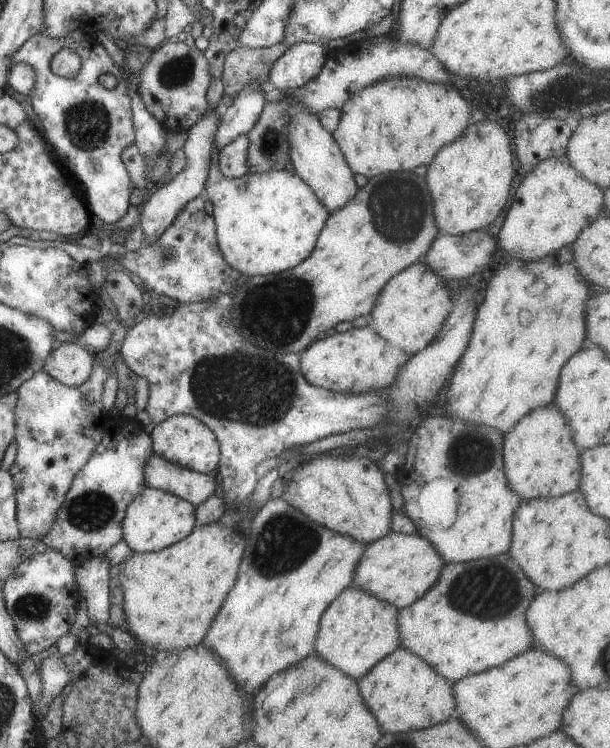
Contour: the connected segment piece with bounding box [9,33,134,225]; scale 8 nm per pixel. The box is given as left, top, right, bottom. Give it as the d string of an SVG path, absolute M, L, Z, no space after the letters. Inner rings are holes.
M35 33L19 46L10 58L9 69L11 65L20 62L27 63L35 73L35 82L29 97L31 98L32 108L37 114L39 122L41 122L44 141L53 148L61 166L65 166L85 187L85 207L89 214L100 218L105 225L110 225L119 220L130 205L129 194L134 189L129 175L127 175L127 170L119 157L121 150L134 142L132 106L124 72L114 62L111 62L111 58L103 49L103 46L93 39L75 42L67 37L53 38L45 36L43 33ZM65 47L74 50L77 56L80 56L79 72L72 79L54 75L49 68L51 57L59 52L59 49ZM103 73L112 74L117 78L117 86L112 90L103 88L97 81L97 77Z

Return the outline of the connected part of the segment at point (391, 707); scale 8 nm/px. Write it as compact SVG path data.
M397 647L357 682L359 694L381 726L381 732L409 732L427 728L447 720L455 710L451 684L443 680L421 657L415 656L409 654L407 649Z

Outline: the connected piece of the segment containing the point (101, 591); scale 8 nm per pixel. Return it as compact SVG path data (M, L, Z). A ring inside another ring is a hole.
M103 556L88 558L74 570L78 593L86 602L89 620L88 631L93 631L95 623L106 622L109 614L109 562Z

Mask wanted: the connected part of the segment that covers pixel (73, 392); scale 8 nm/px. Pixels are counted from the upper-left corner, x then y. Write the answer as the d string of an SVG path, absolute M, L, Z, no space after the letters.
M95 356L93 370L87 380L76 387L68 387L51 378L41 370L24 380L15 390L17 393L14 408L14 441L16 455L8 473L13 479L14 499L16 502L16 521L21 537L42 539L55 520L57 509L63 502L76 472L87 462L101 437L107 432L112 416L103 412L101 397L102 386L112 370L101 363L101 356Z

